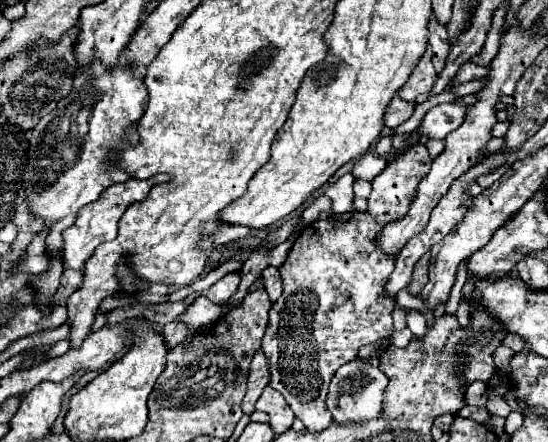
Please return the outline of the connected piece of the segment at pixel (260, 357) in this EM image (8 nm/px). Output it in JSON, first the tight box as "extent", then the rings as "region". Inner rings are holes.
{"extent":[242,351,270,413],"region":[[[258,351],[252,359],[252,365],[250,365],[250,377],[248,377],[248,391],[246,391],[246,397],[242,401],[242,409],[244,413],[252,413],[254,411],[254,403],[258,401],[262,389],[270,383],[270,369],[268,369],[268,361],[266,361],[266,355],[262,351]]]}

